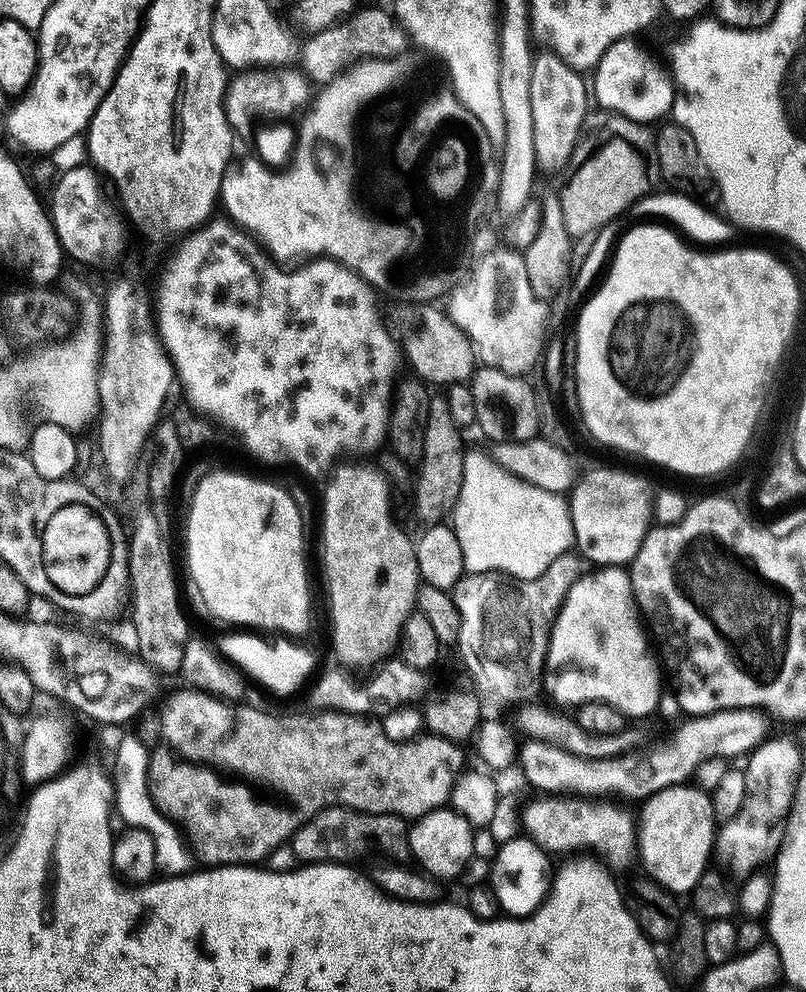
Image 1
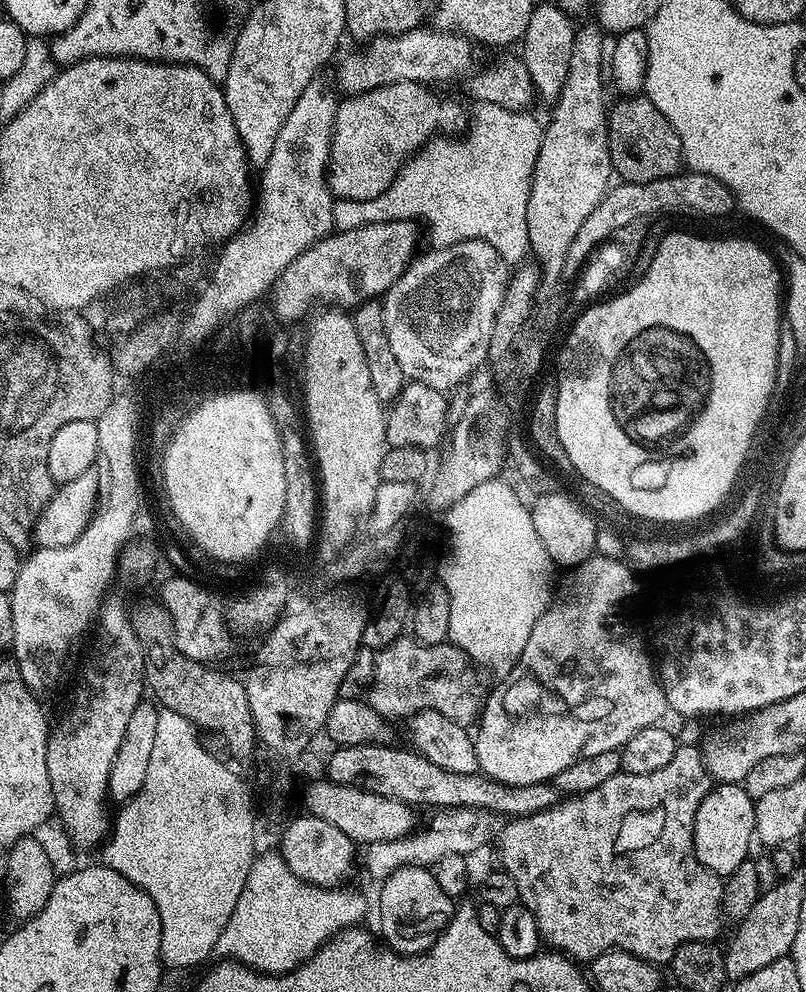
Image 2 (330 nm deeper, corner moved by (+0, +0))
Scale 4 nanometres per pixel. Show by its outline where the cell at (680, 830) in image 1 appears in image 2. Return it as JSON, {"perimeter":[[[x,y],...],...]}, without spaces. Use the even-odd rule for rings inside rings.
{"perimeter":[[[717,783],[702,798],[702,806],[698,806],[698,814],[694,818],[694,850],[698,862],[715,872],[721,878],[727,878],[731,872],[738,870],[744,860],[749,859],[756,834],[756,801],[752,800],[743,784]]]}

